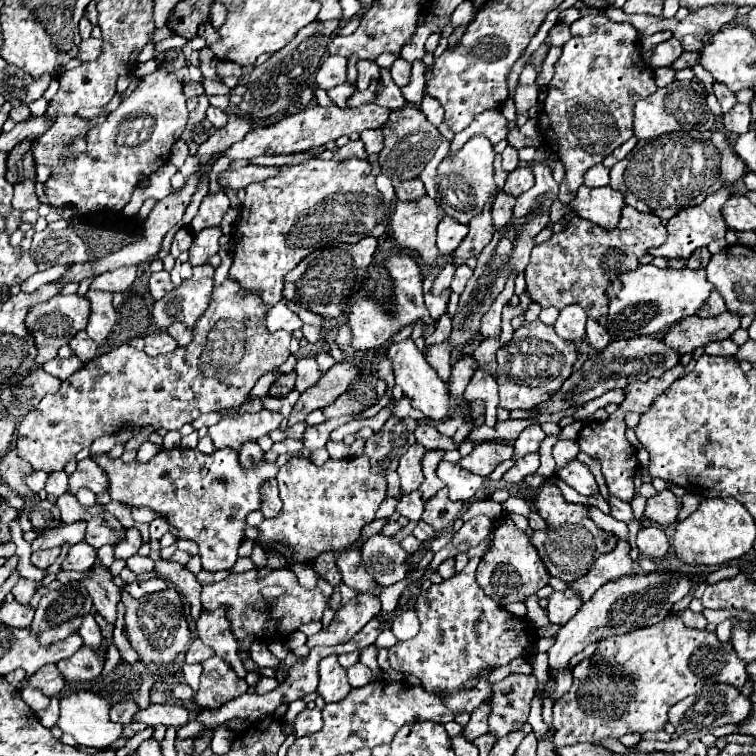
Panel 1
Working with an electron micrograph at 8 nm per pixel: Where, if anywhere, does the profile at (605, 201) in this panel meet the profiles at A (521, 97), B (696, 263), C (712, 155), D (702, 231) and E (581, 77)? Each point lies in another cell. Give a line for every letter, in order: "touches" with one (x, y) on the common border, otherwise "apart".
A: apart
B: apart
C: touches (619, 191)
D: apart
E: touches (575, 194)

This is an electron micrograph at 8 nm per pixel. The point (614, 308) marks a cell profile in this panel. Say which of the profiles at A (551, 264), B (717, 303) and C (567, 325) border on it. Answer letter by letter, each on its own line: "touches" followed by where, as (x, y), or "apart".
A: touches (620, 287)
B: touches (704, 301)
C: apart

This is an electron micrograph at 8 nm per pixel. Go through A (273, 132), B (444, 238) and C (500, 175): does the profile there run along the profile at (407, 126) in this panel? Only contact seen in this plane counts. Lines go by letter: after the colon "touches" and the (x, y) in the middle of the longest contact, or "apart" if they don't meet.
A: touches (386, 119)
B: apart
C: apart

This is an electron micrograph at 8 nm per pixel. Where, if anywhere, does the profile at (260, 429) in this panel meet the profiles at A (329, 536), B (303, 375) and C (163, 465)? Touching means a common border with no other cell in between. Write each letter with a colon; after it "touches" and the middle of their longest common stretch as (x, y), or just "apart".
A: apart
B: apart
C: touches (228, 447)

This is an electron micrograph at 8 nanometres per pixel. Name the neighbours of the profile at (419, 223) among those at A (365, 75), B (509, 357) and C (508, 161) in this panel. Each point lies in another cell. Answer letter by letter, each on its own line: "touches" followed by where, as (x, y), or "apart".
A: apart
B: apart
C: apart

